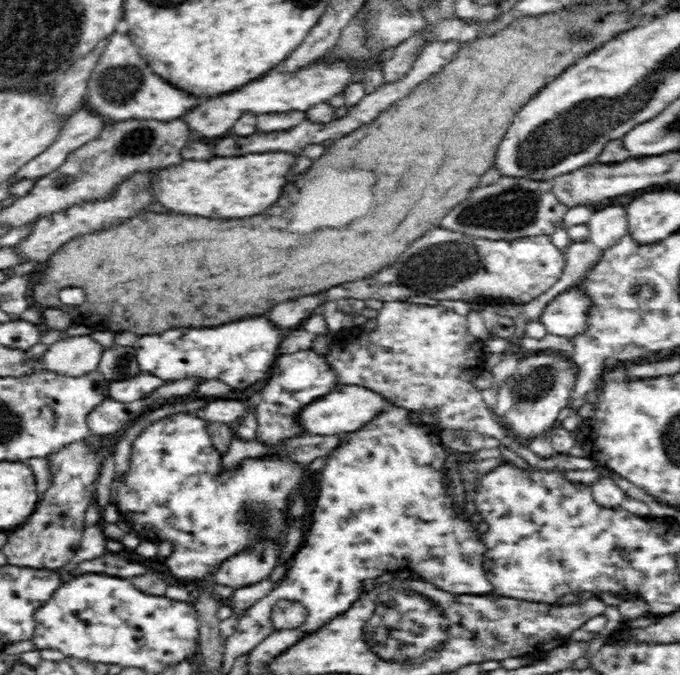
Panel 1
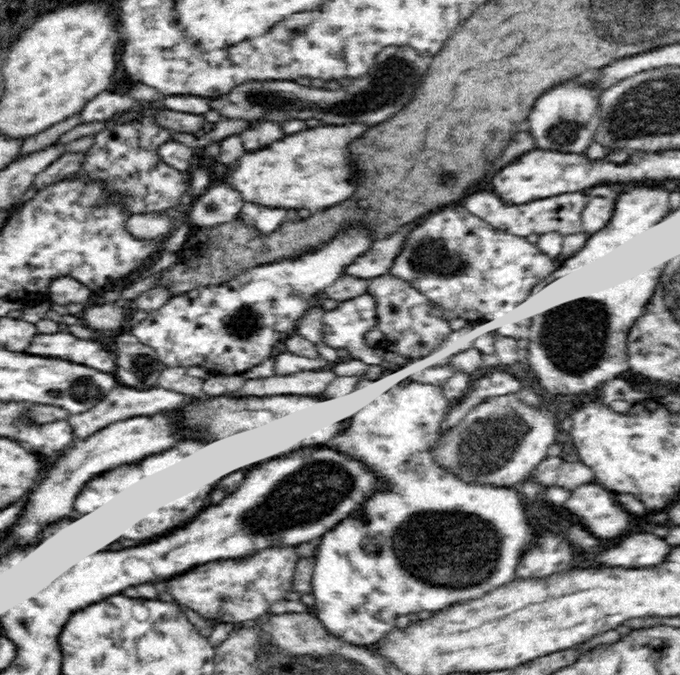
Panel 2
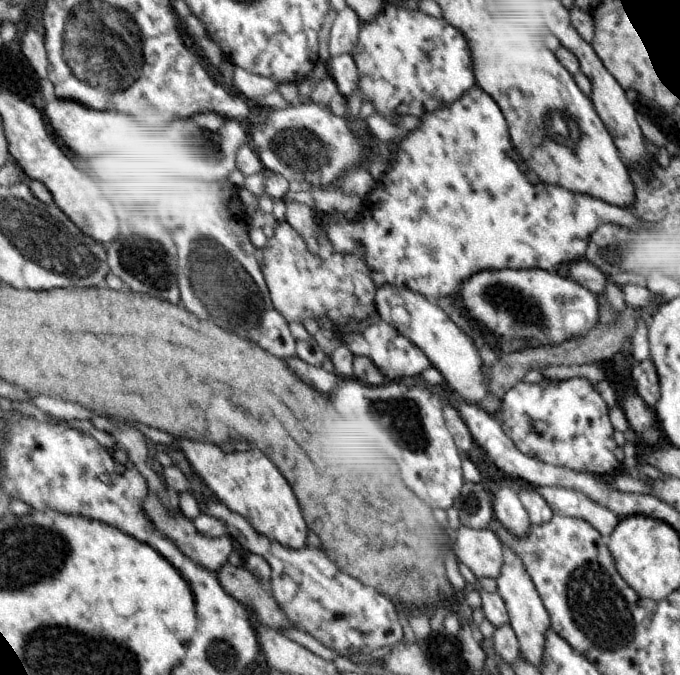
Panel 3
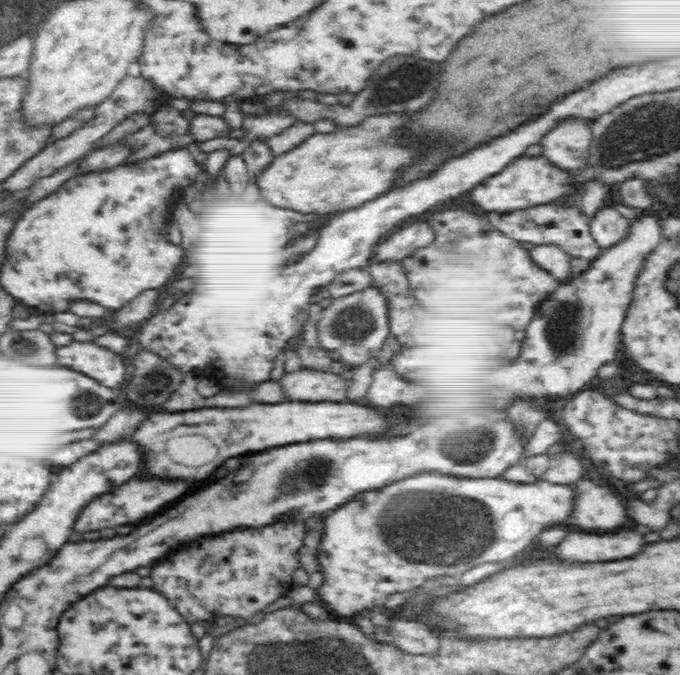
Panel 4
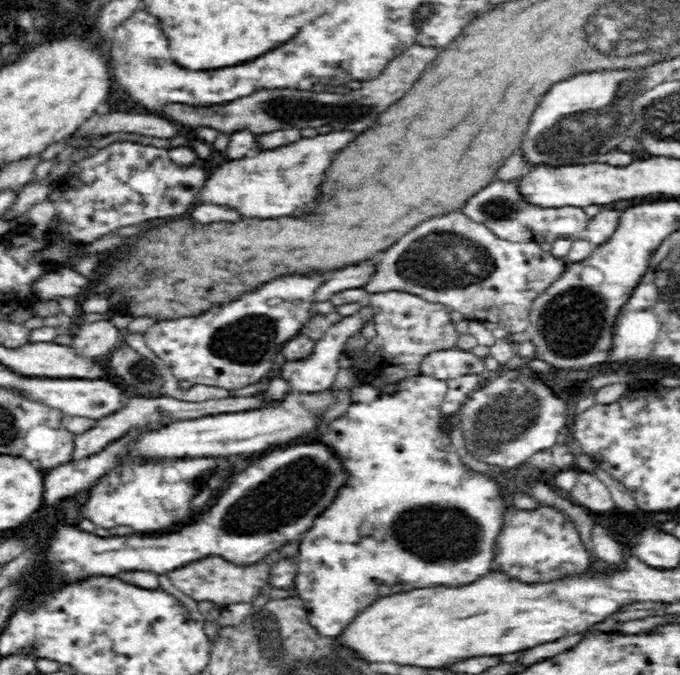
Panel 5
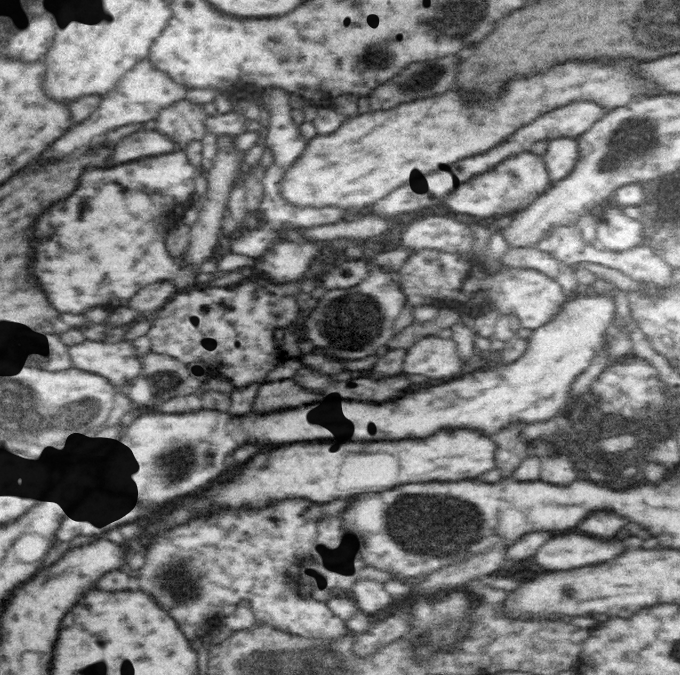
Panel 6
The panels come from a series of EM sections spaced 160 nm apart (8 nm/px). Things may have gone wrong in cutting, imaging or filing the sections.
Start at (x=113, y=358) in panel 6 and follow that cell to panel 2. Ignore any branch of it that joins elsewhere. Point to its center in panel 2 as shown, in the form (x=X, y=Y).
(x=56, y=346)

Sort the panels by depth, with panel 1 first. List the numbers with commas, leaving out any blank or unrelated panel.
1, 3, 5, 2, 4, 6

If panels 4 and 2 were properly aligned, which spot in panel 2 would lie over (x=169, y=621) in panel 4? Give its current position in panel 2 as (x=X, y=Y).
(x=174, y=631)

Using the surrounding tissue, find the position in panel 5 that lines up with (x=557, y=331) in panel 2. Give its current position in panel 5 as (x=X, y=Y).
(x=552, y=322)

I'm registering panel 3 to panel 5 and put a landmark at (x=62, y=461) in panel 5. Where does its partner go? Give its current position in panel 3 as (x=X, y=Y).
(x=588, y=514)

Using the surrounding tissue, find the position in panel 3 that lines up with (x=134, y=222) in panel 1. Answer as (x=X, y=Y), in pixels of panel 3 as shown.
(x=345, y=574)

